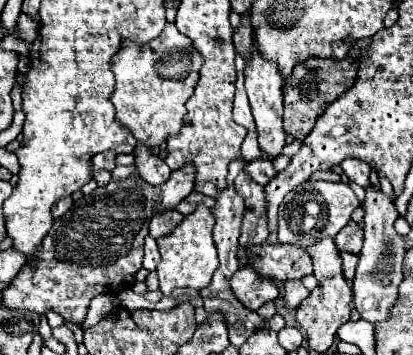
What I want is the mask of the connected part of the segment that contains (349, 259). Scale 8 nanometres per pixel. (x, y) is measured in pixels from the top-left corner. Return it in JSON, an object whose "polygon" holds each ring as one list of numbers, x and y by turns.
{"polygon":[[345,251,341,253,341,257,343,257,343,275,345,275,345,279,351,283,359,259,357,259,357,255,353,255,353,253,345,253]]}

